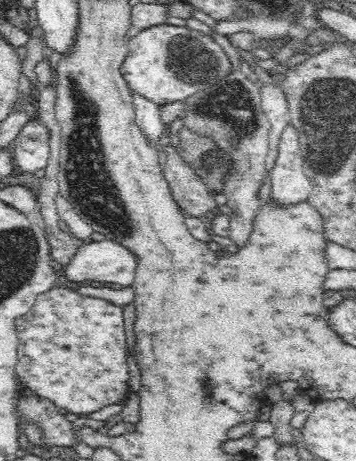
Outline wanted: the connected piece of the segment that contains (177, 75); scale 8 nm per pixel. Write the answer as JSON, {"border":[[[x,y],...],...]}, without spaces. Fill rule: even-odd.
{"border":[[[165,22],[133,31],[127,40],[127,47],[127,55],[119,65],[119,74],[132,93],[158,106],[176,100],[185,101],[189,95],[209,89],[211,80],[232,69],[229,56],[211,36],[187,26],[171,26],[171,23]]]}

